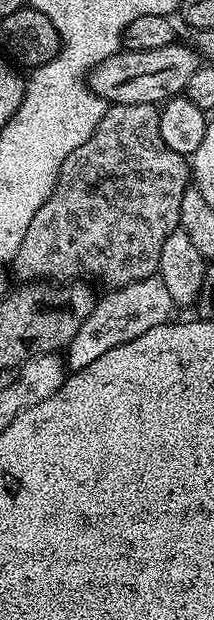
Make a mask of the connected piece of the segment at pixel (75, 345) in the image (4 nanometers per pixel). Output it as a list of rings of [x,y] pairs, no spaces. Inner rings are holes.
[[[157,277],[142,279],[133,285],[117,287],[106,292],[107,296],[96,302],[93,313],[77,329],[77,337],[65,348],[65,362],[72,372],[85,369],[85,365],[93,365],[101,353],[109,353],[117,345],[125,345],[125,341],[133,341],[133,337],[141,337],[145,329],[153,329],[162,323],[172,322],[177,308],[173,297],[169,297],[169,289]]]

